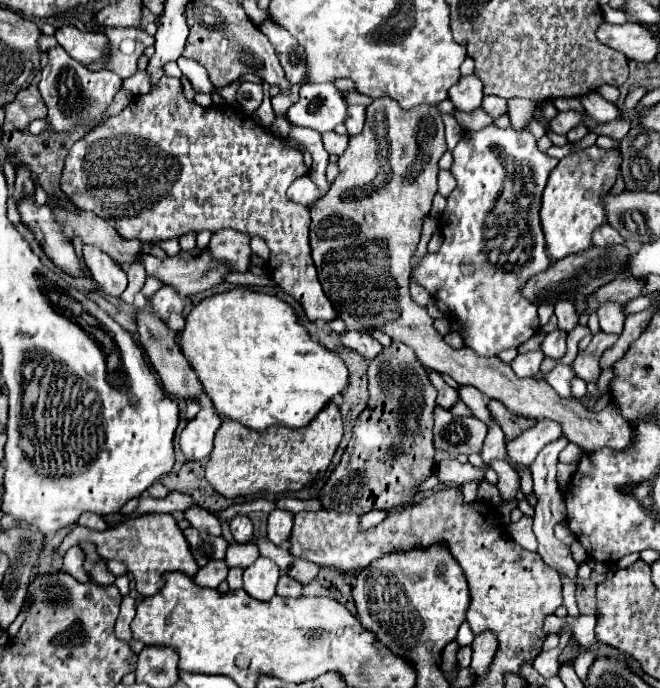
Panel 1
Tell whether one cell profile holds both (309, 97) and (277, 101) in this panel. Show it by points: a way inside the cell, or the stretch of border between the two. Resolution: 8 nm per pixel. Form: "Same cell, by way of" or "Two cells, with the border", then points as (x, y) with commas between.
Two cells, with the border (286, 116), (288, 110), (290, 109), (290, 106), (294, 106), (294, 104), (298, 102), (298, 98), (300, 98), (300, 88), (303, 86), (303, 84)

